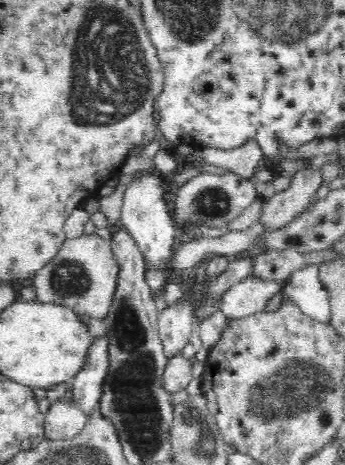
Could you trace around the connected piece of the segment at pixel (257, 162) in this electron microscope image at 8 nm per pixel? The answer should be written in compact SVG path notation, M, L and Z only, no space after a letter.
M255 142L231 150L209 146L197 147L194 154L203 162L237 172L250 180L265 158L265 152Z

